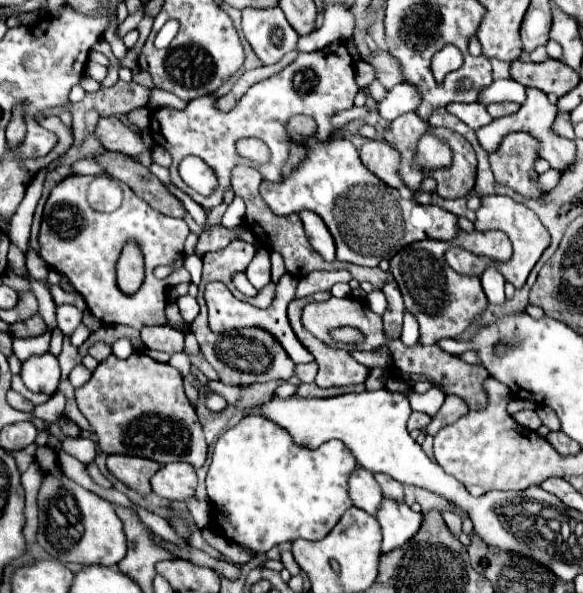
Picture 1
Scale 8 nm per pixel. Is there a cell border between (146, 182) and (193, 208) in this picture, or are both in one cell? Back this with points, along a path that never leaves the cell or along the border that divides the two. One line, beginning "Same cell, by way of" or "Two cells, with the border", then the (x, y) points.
Two cells, with the border (166, 186), (167, 190), (182, 202), (186, 212)

